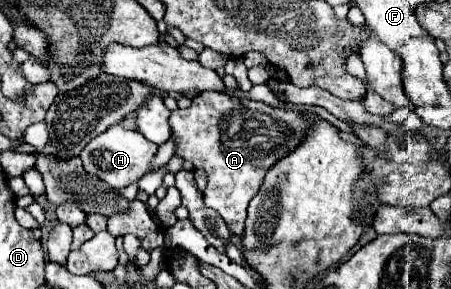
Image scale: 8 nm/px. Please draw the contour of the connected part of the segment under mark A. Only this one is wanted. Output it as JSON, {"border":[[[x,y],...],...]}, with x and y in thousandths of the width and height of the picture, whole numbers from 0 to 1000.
{"border":[[[450,315],[428,336],[415,377],[388,377],[375,405],[375,433],[388,529],[459,599],[463,647],[450,668],[455,709],[494,751],[512,806],[530,813],[543,785],[548,709],[574,661],[588,592],[667,488],[667,460],[676,467],[685,419],[667,412],[659,384],[610,377],[557,343],[525,343],[508,322]]]}

